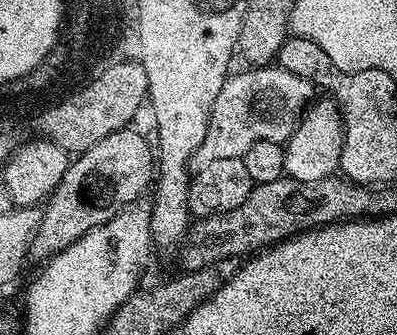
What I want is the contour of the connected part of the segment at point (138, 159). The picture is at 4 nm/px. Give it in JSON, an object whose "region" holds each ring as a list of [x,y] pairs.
{"region":[[[136,128],[120,129],[107,139],[99,139],[95,147],[91,147],[87,152],[74,156],[70,160],[67,171],[59,183],[56,191],[44,202],[39,231],[35,231],[35,239],[29,248],[29,257],[37,260],[37,263],[44,263],[49,258],[61,253],[71,243],[78,241],[83,235],[87,235],[95,227],[107,223],[121,209],[126,209],[128,205],[140,202],[141,197],[154,184],[155,181],[155,149],[141,133],[136,133]]]}

